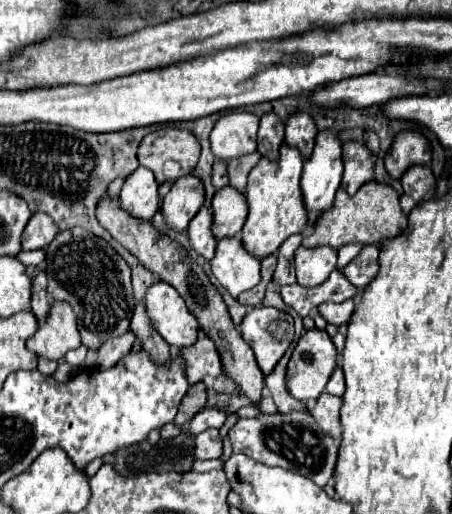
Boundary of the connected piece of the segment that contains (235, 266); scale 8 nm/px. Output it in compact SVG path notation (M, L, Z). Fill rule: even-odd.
M240 234L222 238L212 258L212 272L218 282L236 298L260 282L260 260L252 258L240 242Z

